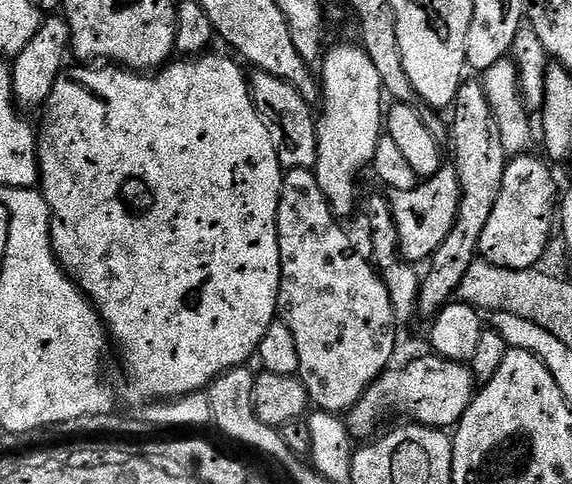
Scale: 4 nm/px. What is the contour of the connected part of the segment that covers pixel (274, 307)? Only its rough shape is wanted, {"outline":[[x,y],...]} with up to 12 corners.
{"outline":[[231,55],[65,67],[56,256],[144,402],[257,355],[285,169]]}

